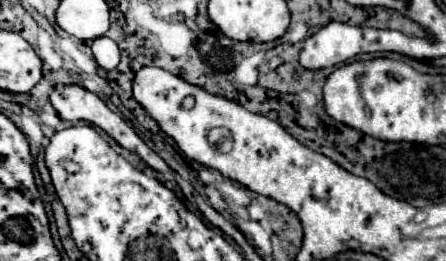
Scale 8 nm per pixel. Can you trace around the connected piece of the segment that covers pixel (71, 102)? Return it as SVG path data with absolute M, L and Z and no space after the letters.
M78 84L56 86L54 92L50 94L50 102L52 102L52 106L56 108L56 112L58 112L64 120L70 120L70 122L86 120L86 122L90 122L90 124L102 128L102 130L104 130L108 136L112 136L122 148L126 148L126 150L138 154L150 168L154 168L154 170L158 170L158 172L172 172L172 170L168 168L168 164L166 164L154 150L150 150L150 148L138 138L138 134L136 134L136 132L134 132L118 114L114 114L114 112L112 112L112 110L94 94L94 92L88 92L86 88L82 88L82 86L78 86Z

